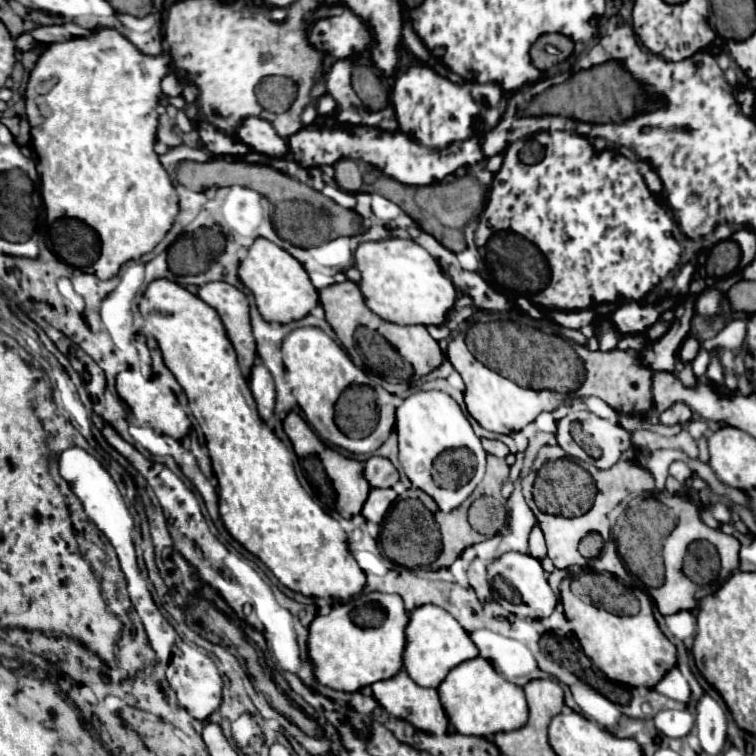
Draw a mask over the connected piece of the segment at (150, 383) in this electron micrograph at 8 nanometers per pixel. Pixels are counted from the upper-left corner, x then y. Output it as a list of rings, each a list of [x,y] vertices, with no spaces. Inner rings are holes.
[[[124,370],[116,378],[116,390],[118,390],[118,396],[128,404],[128,408],[132,410],[134,418],[140,424],[146,424],[154,432],[172,436],[176,440],[180,440],[180,438],[184,438],[188,434],[188,430],[190,430],[190,418],[182,410],[176,394],[172,392],[170,386],[166,386],[166,384],[162,384],[158,380],[144,378],[140,370]]]

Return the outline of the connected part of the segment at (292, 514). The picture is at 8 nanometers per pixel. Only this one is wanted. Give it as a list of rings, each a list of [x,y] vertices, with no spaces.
[[[154,280],[148,286],[140,300],[140,312],[146,318],[152,336],[160,344],[166,366],[186,390],[192,414],[204,430],[208,454],[218,478],[220,514],[226,530],[248,552],[258,556],[286,588],[304,596],[320,598],[346,600],[350,596],[358,596],[366,586],[366,574],[348,548],[347,533],[353,528],[353,523],[344,521],[343,524],[343,518],[335,519],[298,482],[290,450],[276,438],[266,422],[258,418],[256,402],[250,394],[248,382],[242,378],[234,348],[226,338],[226,330],[222,330],[222,322],[218,322],[218,314],[214,314],[214,310],[210,310],[210,306],[206,306],[206,302],[198,296],[170,280]]]

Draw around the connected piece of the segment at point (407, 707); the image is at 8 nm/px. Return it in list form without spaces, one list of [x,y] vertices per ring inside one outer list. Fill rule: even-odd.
[[[400,670],[396,676],[388,678],[388,680],[380,680],[374,682],[372,686],[372,696],[376,698],[376,702],[392,716],[410,722],[414,728],[422,730],[422,732],[430,732],[430,734],[442,734],[448,728],[448,718],[444,714],[444,708],[440,704],[438,692],[434,688],[422,688],[418,686],[408,674],[406,670]]]

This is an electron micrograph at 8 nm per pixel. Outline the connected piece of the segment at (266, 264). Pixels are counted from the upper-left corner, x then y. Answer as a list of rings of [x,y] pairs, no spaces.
[[[266,238],[254,240],[248,256],[240,264],[238,278],[254,294],[258,312],[266,322],[288,324],[300,320],[318,304],[318,290],[312,286],[304,266],[286,250]]]

